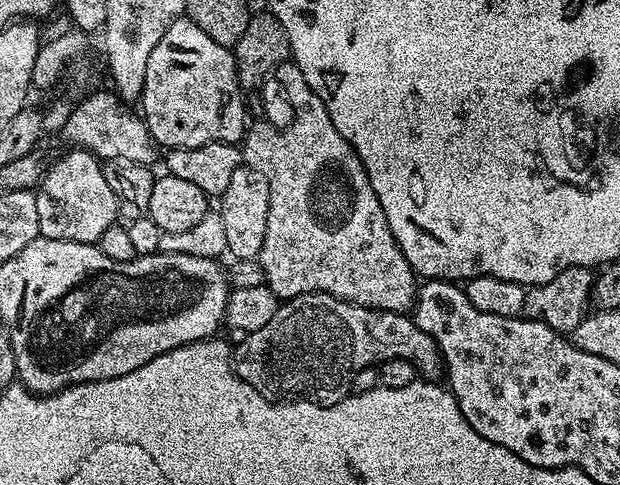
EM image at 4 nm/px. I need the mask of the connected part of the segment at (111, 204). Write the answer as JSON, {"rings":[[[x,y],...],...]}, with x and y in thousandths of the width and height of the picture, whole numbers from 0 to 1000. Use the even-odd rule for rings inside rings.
{"rings":[[[110,309],[97,332],[79,344],[68,377],[56,390],[61,416],[61,466],[73,495],[111,495],[153,505],[179,462],[190,454],[190,416],[184,392],[171,384],[163,332],[147,313]]]}

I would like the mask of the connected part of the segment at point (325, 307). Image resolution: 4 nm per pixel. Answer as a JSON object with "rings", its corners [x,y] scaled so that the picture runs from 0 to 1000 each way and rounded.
{"rings":[[[495,602],[485,610],[476,610],[471,619],[456,621],[456,625],[447,633],[442,656],[435,656],[435,664],[429,664],[429,672],[423,672],[423,680],[402,685],[389,701],[394,703],[390,703],[387,711],[382,707],[374,722],[374,759],[395,796],[416,804],[423,816],[434,821],[482,821],[524,837],[544,833],[544,829],[553,825],[556,816],[563,814],[568,781],[571,779],[571,771],[577,771],[577,763],[584,763],[585,759],[606,759],[616,746],[623,746],[629,738],[655,738],[655,746],[661,746],[668,753],[673,769],[690,788],[702,786],[705,781],[703,773],[708,777],[713,767],[713,744],[706,713],[690,689],[671,670],[671,662],[665,658],[663,649],[650,643],[608,643],[605,635],[587,635],[582,627],[566,627],[561,619],[547,619],[544,610],[534,610],[524,602]]]}

